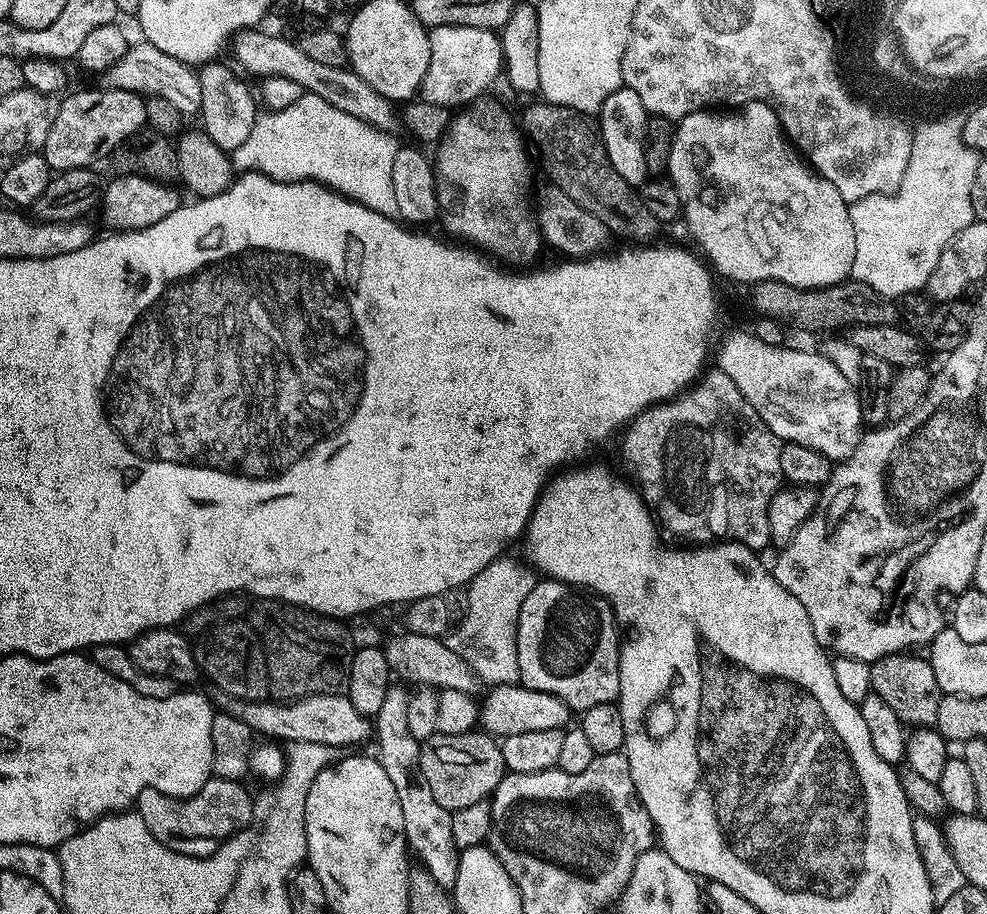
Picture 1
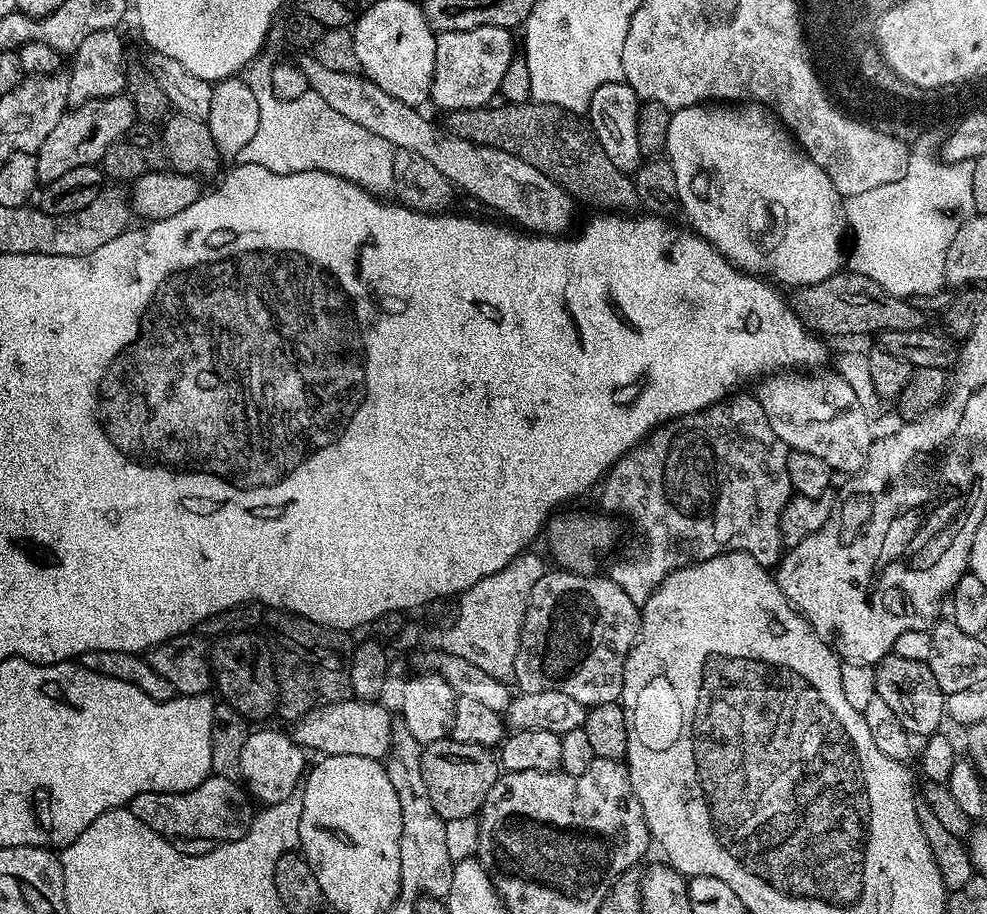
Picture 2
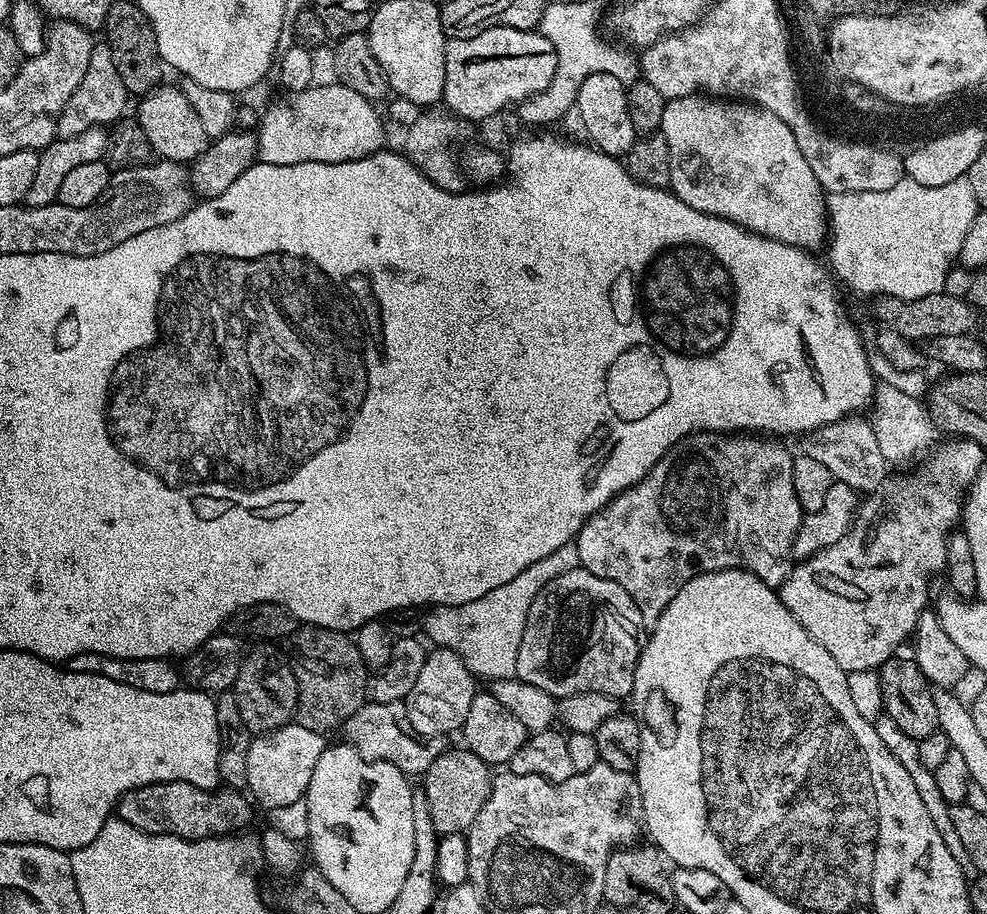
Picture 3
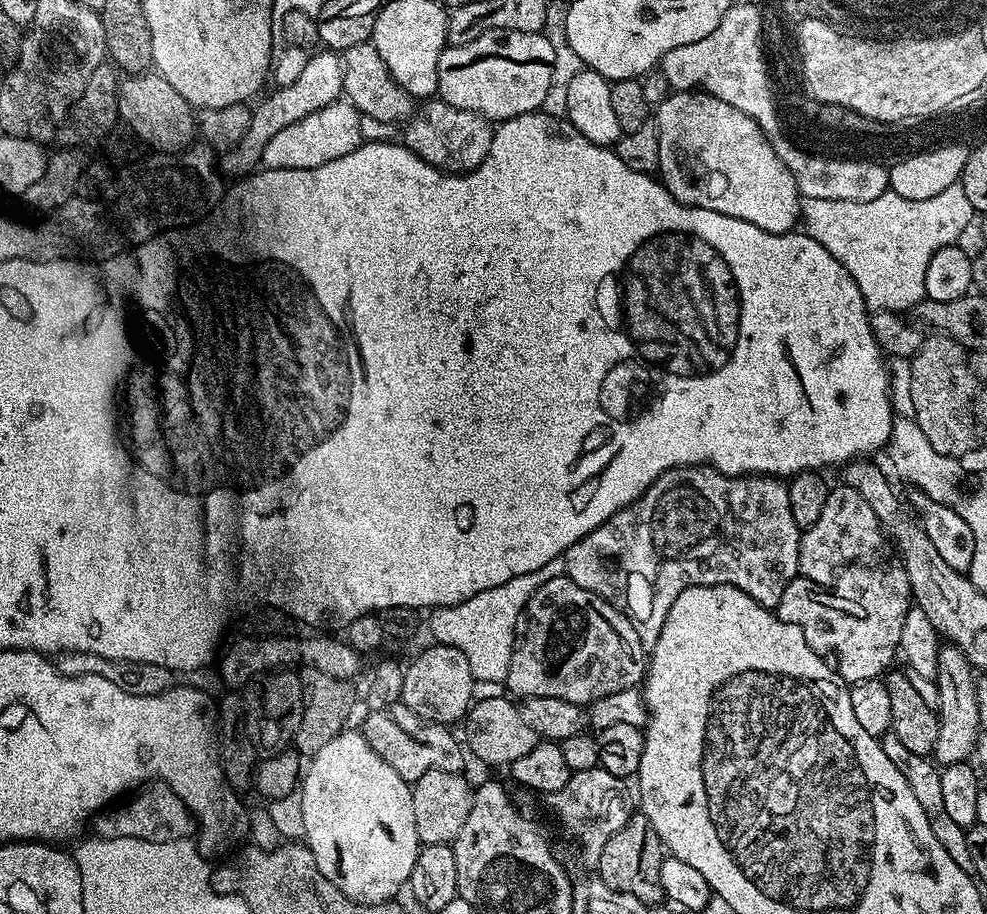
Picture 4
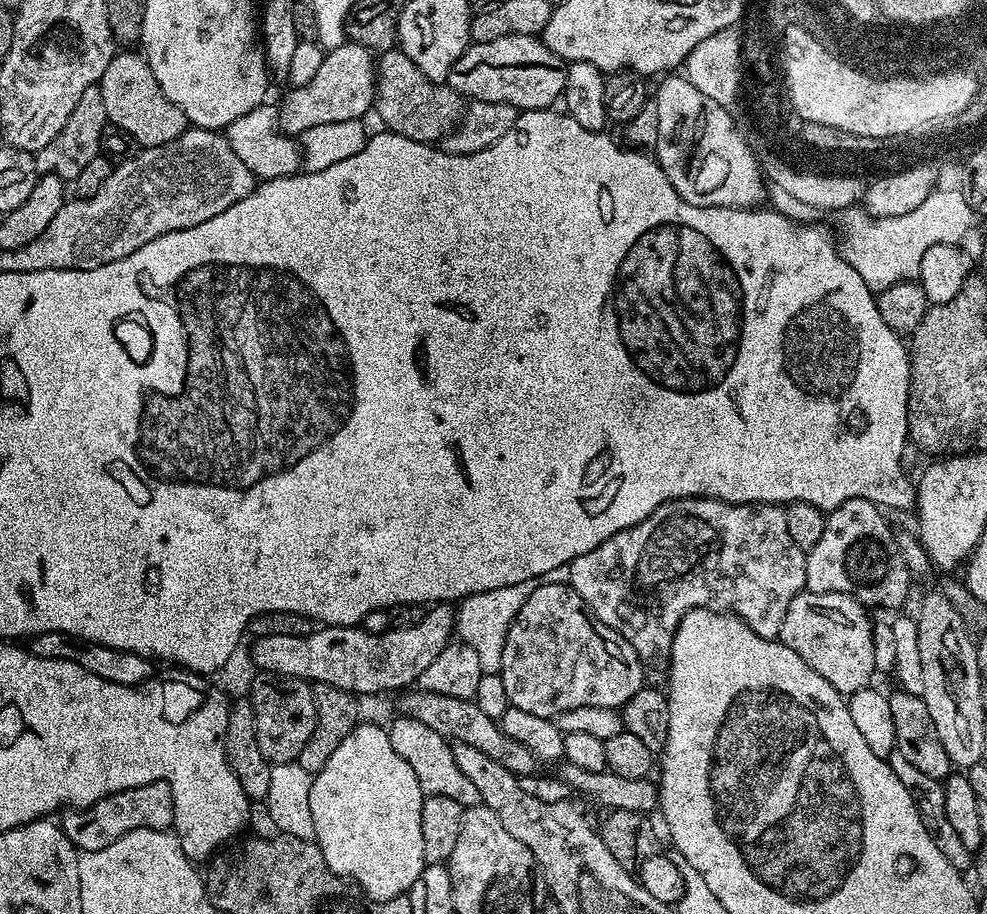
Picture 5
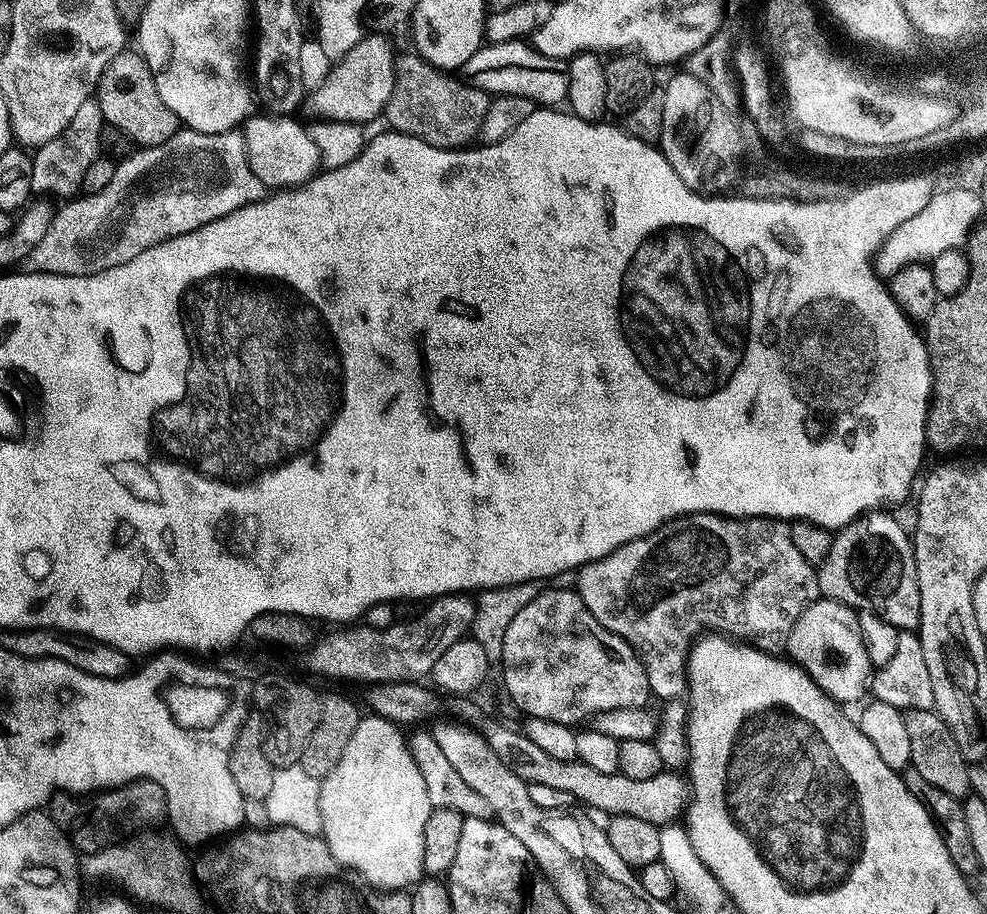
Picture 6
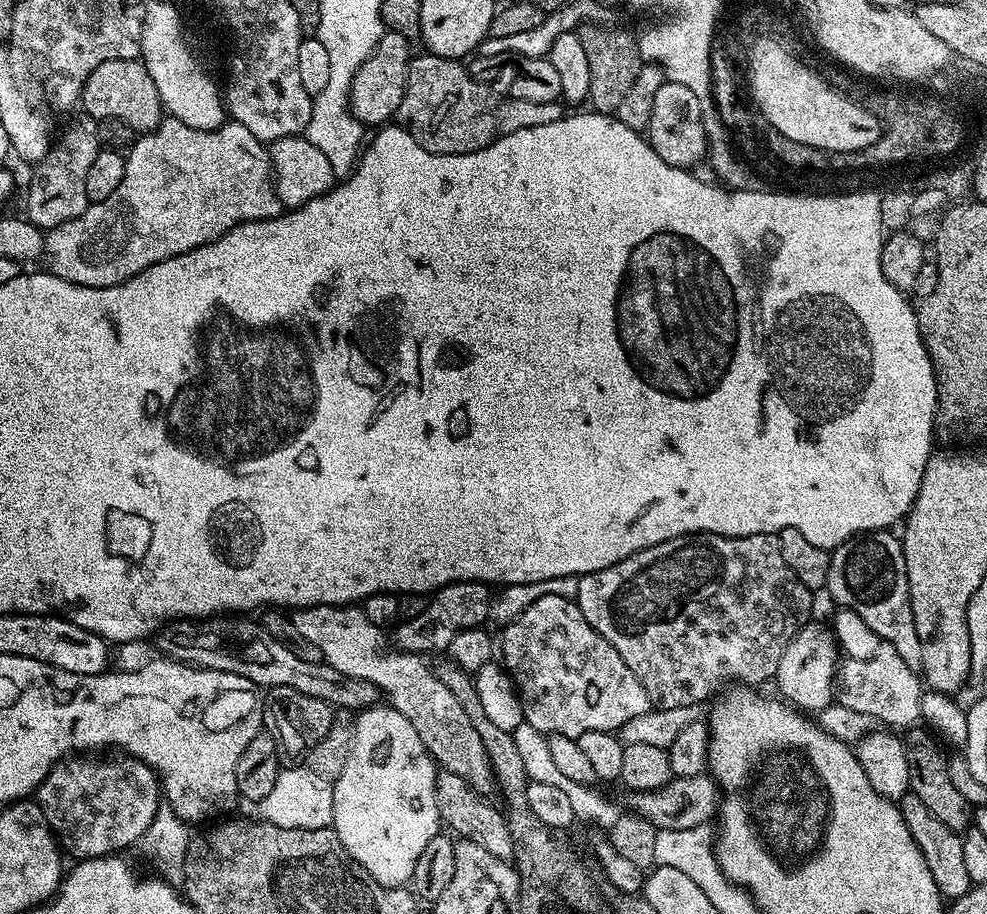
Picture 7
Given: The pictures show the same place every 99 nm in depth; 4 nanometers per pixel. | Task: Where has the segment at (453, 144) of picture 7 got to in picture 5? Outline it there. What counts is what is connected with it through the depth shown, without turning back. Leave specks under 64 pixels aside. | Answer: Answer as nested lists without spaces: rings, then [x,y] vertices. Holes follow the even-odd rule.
[[[399,47],[379,53],[376,60],[376,98],[374,112],[380,115],[385,129],[414,142],[432,144],[443,141],[449,132],[455,130],[464,115],[466,104],[460,93],[454,91],[447,82],[435,84]]]

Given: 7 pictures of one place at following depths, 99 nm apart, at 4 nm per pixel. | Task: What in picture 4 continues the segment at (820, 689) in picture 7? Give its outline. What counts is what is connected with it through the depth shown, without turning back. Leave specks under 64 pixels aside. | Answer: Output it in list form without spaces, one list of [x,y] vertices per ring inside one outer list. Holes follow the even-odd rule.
[[[856,562],[845,567],[835,577],[831,586],[815,584],[813,580],[797,575],[796,579],[789,582],[786,590],[782,592],[780,604],[774,611],[782,622],[790,622],[798,626],[806,642],[810,642],[810,646],[819,656],[831,658],[834,661],[834,667],[840,673],[841,681],[854,685],[861,680],[875,680],[883,677],[893,667],[892,659],[898,656],[902,626],[912,603],[912,587],[903,566],[892,569],[871,568],[868,562]]]

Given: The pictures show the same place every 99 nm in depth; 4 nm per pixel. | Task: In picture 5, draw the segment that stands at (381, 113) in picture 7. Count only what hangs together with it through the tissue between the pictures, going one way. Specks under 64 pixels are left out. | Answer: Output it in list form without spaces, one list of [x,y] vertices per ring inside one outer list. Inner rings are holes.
[[[343,42],[337,48],[328,48],[322,58],[322,66],[318,66],[318,74],[310,78],[302,86],[292,88],[289,96],[284,101],[279,101],[278,111],[280,113],[280,129],[286,135],[299,138],[306,130],[313,126],[330,126],[330,122],[350,122],[364,118],[373,107],[376,98],[376,60],[373,53],[361,44]]]

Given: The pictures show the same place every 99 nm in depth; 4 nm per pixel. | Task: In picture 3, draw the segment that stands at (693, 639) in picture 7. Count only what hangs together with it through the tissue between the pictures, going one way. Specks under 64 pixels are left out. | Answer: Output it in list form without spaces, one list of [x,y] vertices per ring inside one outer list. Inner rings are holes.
[[[694,432],[691,436],[673,444],[672,449],[656,465],[648,471],[636,484],[631,484],[624,492],[619,492],[602,510],[598,510],[580,528],[580,532],[574,538],[580,567],[585,568],[590,574],[598,578],[606,578],[610,582],[616,582],[634,598],[638,610],[644,619],[643,627],[651,630],[656,625],[656,620],[666,610],[666,606],[690,582],[690,578],[701,576],[707,572],[717,572],[727,568],[741,568],[750,574],[754,574],[766,586],[779,589],[784,580],[791,574],[794,567],[792,547],[794,546],[794,534],[798,534],[798,526],[802,519],[798,494],[794,494],[794,474],[792,473],[793,453],[788,453],[783,448],[781,441],[776,438],[761,438],[756,434],[721,434],[718,432]]]

